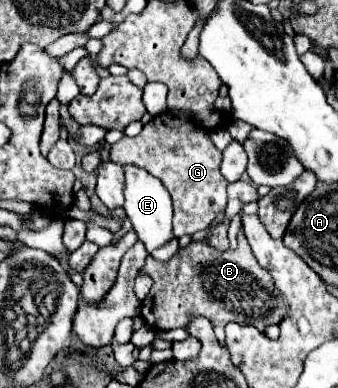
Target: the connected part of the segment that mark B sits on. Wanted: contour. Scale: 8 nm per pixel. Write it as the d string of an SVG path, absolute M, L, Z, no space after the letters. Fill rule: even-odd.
M237 235L237 249L219 251L209 245L207 239L191 241L185 249L177 251L169 261L157 261L149 257L139 273L153 279L153 287L147 299L141 303L143 321L159 331L171 331L185 327L197 315L203 315L215 327L217 339L223 343L223 329L229 321L255 325L259 331L279 323L287 309L281 303L271 275L257 263L245 235Z

